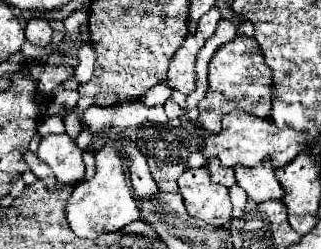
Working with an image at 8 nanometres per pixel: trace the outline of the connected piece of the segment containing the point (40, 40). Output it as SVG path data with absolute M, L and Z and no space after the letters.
M32 18L28 24L26 24L26 40L36 44L36 46L48 46L50 40L52 40L52 26L48 20L42 20L42 18Z

